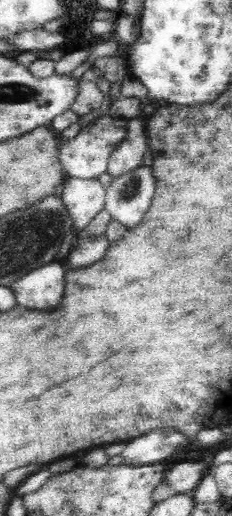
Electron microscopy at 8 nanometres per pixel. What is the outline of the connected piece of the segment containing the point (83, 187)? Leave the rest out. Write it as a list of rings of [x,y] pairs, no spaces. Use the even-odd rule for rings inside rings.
[[[68,175],[63,179],[61,199],[73,218],[73,229],[83,230],[88,223],[105,208],[106,188],[98,178],[74,178]]]

